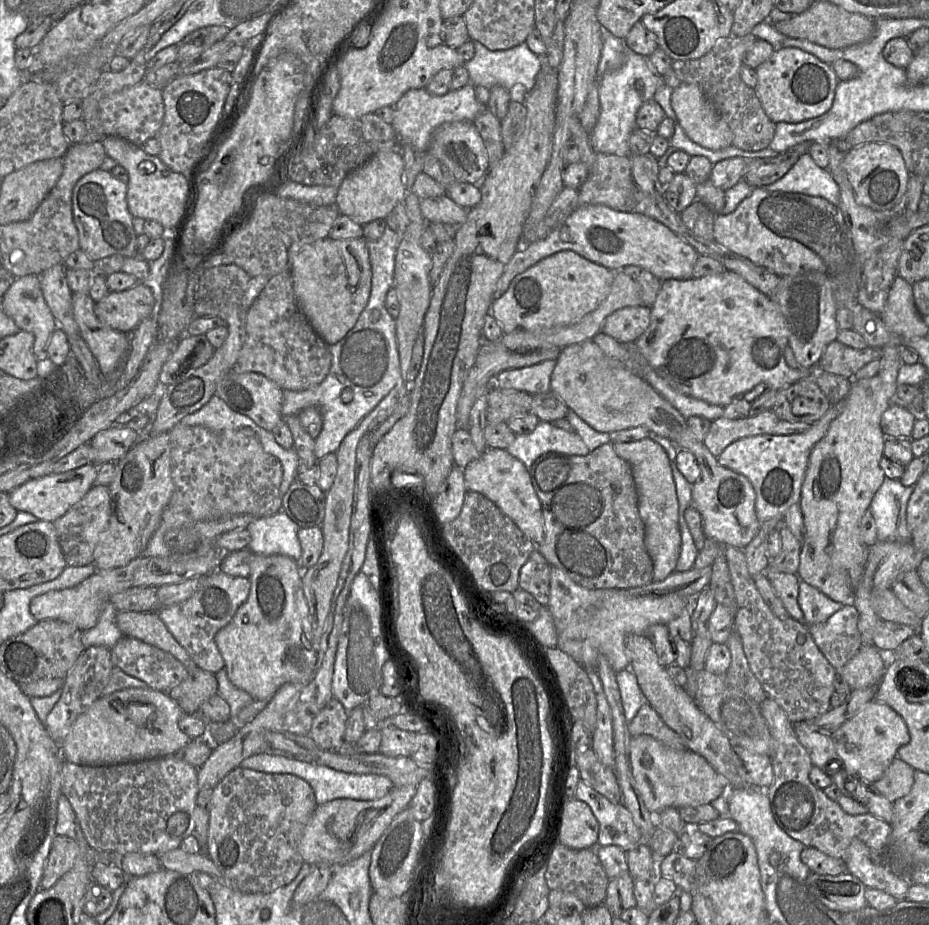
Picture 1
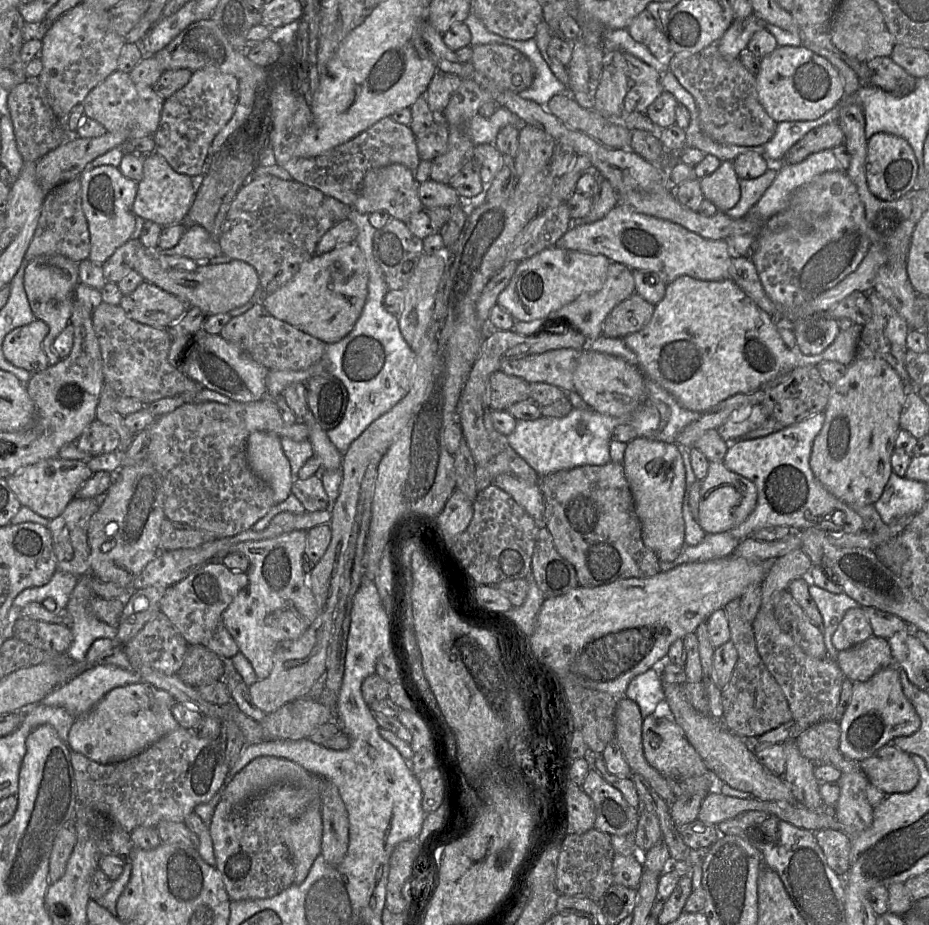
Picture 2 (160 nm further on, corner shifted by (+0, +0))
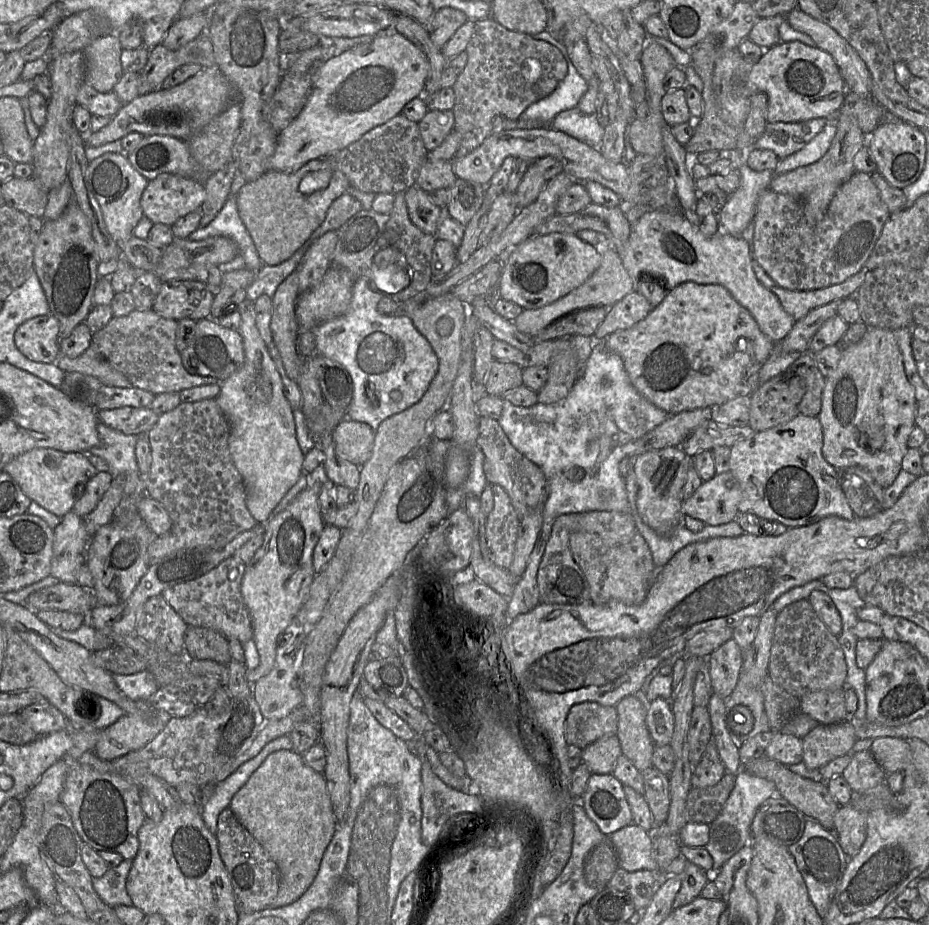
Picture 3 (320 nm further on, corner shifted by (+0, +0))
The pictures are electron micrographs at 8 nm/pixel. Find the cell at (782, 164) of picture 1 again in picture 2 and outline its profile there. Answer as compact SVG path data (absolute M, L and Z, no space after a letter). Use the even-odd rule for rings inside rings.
M838 121L826 123L812 129L795 143L784 155L781 163L787 165L797 164L812 153L832 149L843 143L844 133Z

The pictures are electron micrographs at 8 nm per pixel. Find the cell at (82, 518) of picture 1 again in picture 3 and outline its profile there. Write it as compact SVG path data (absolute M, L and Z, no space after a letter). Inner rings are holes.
M72 510L61 518L53 534L50 576L65 584L75 584L89 543L85 521Z

